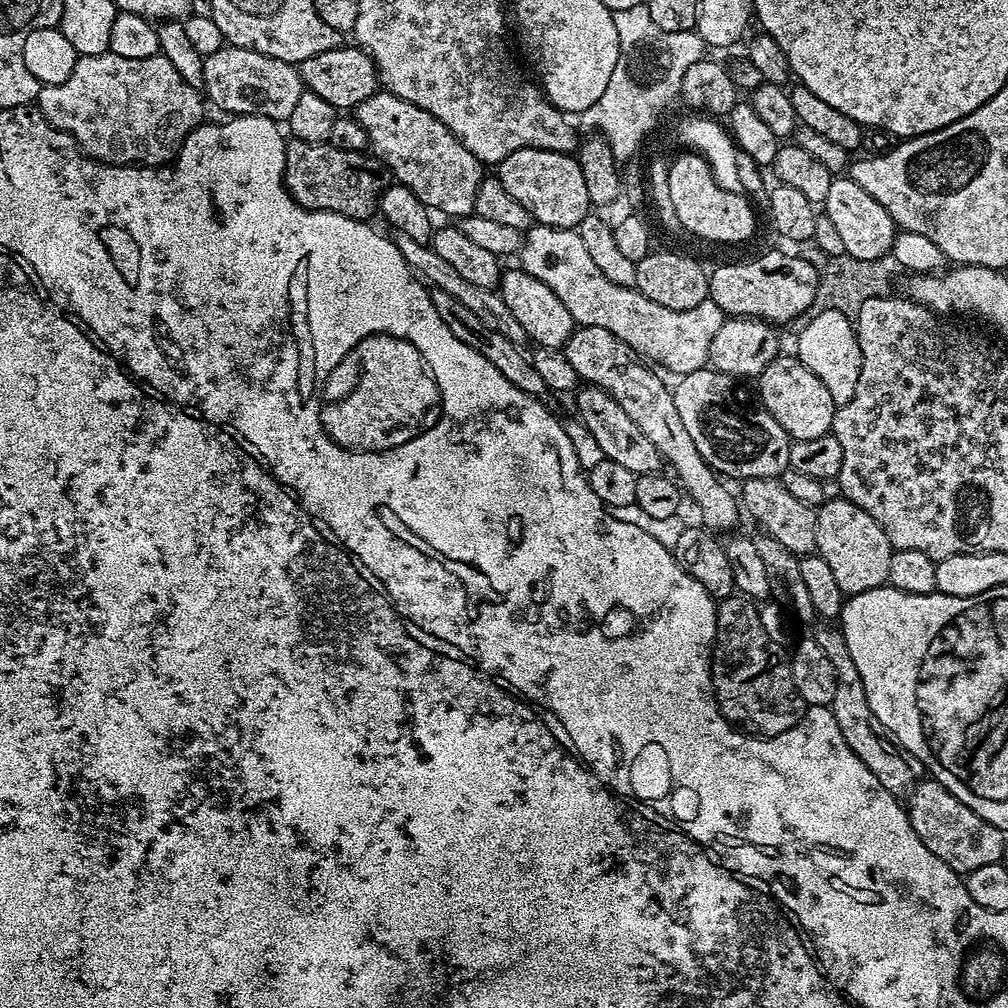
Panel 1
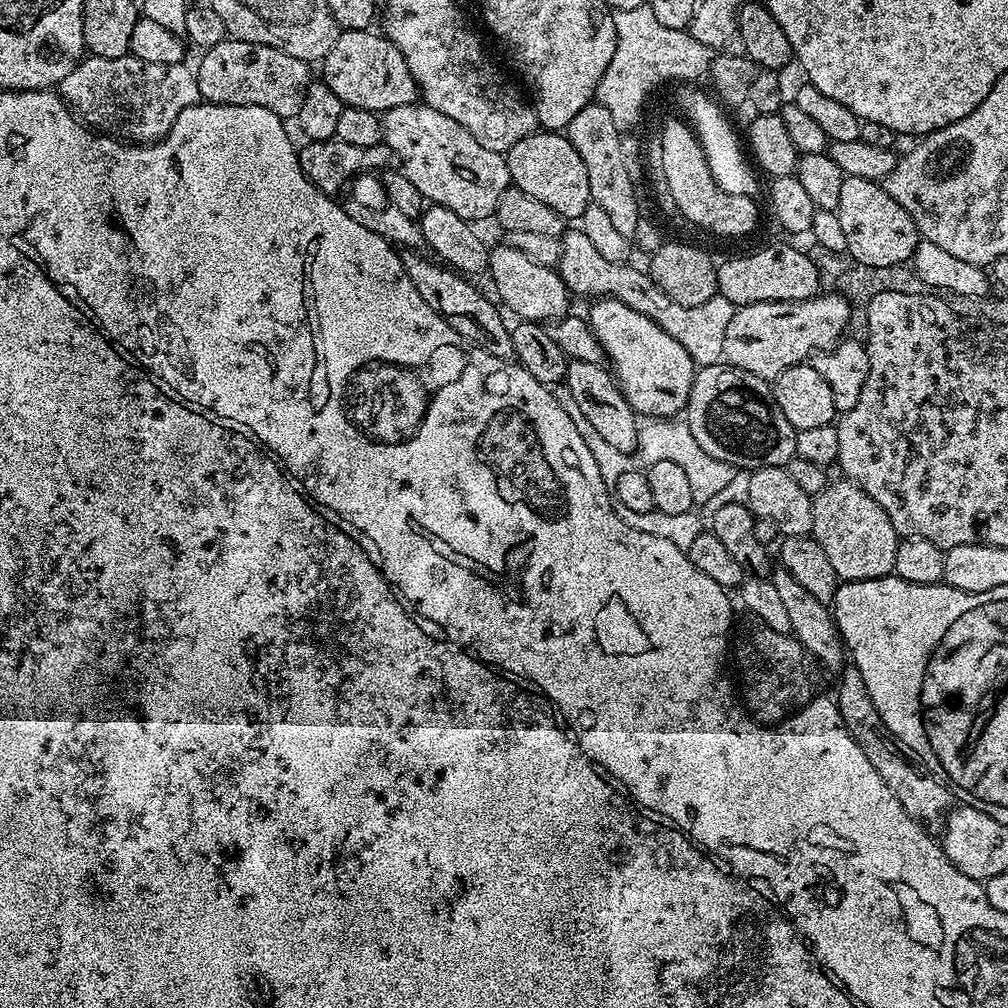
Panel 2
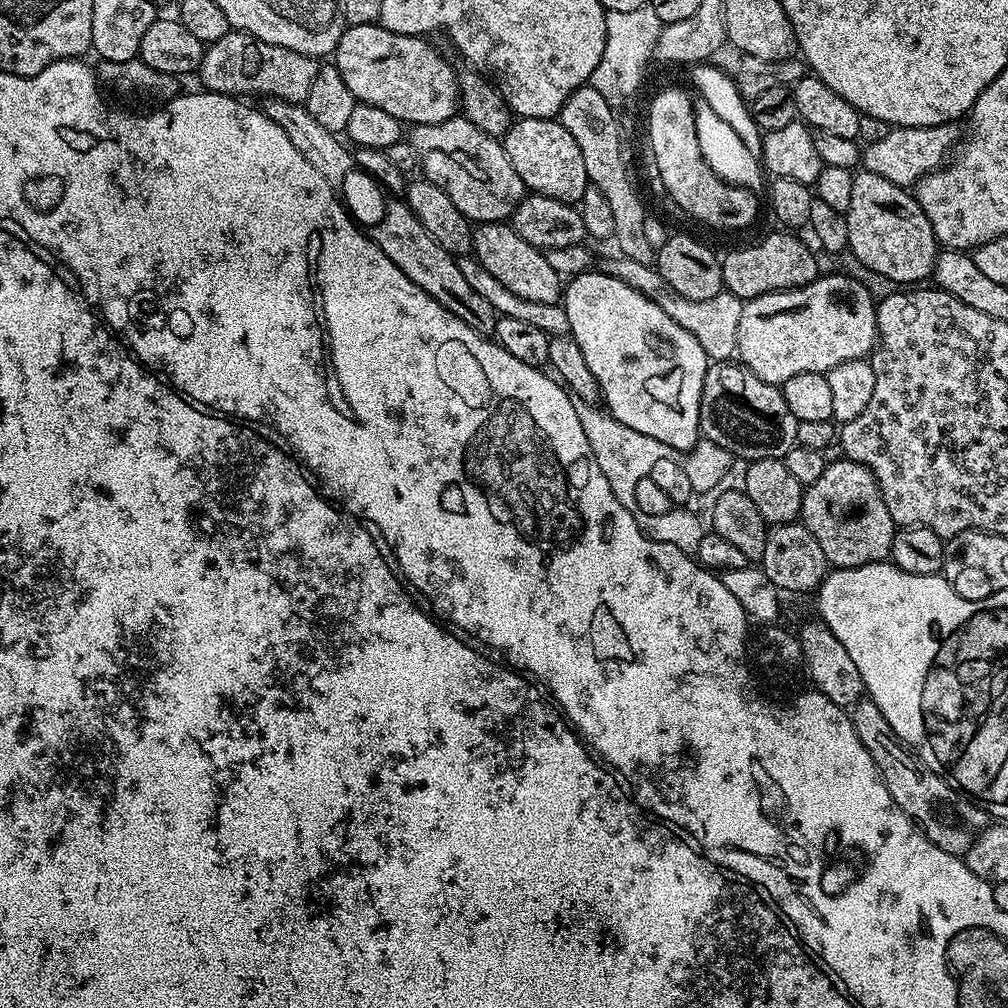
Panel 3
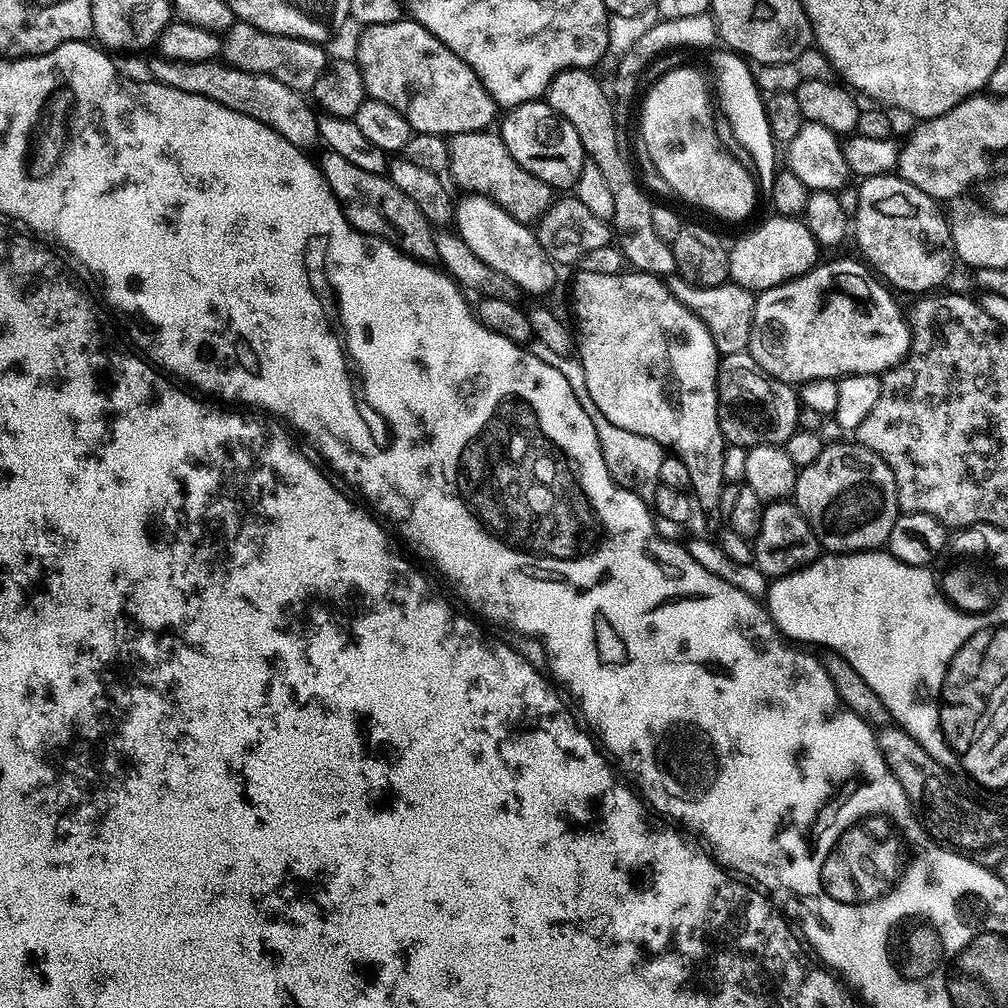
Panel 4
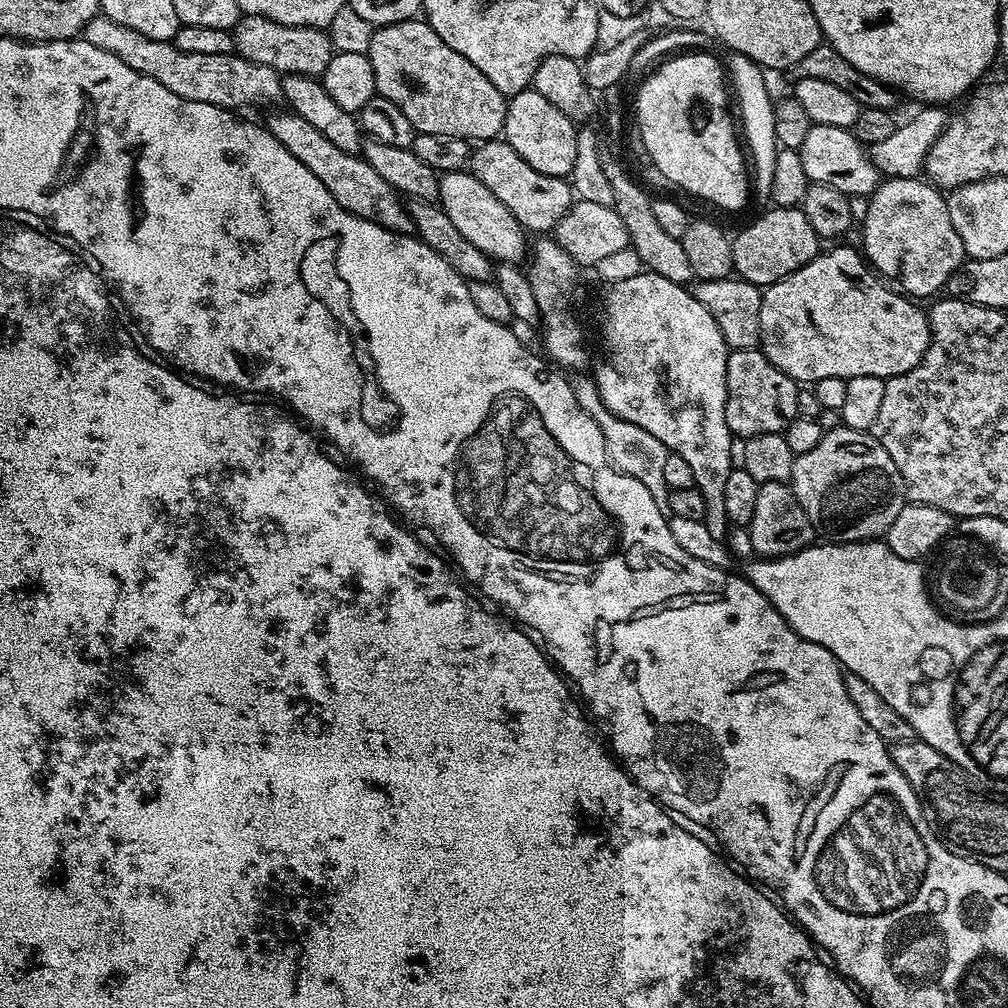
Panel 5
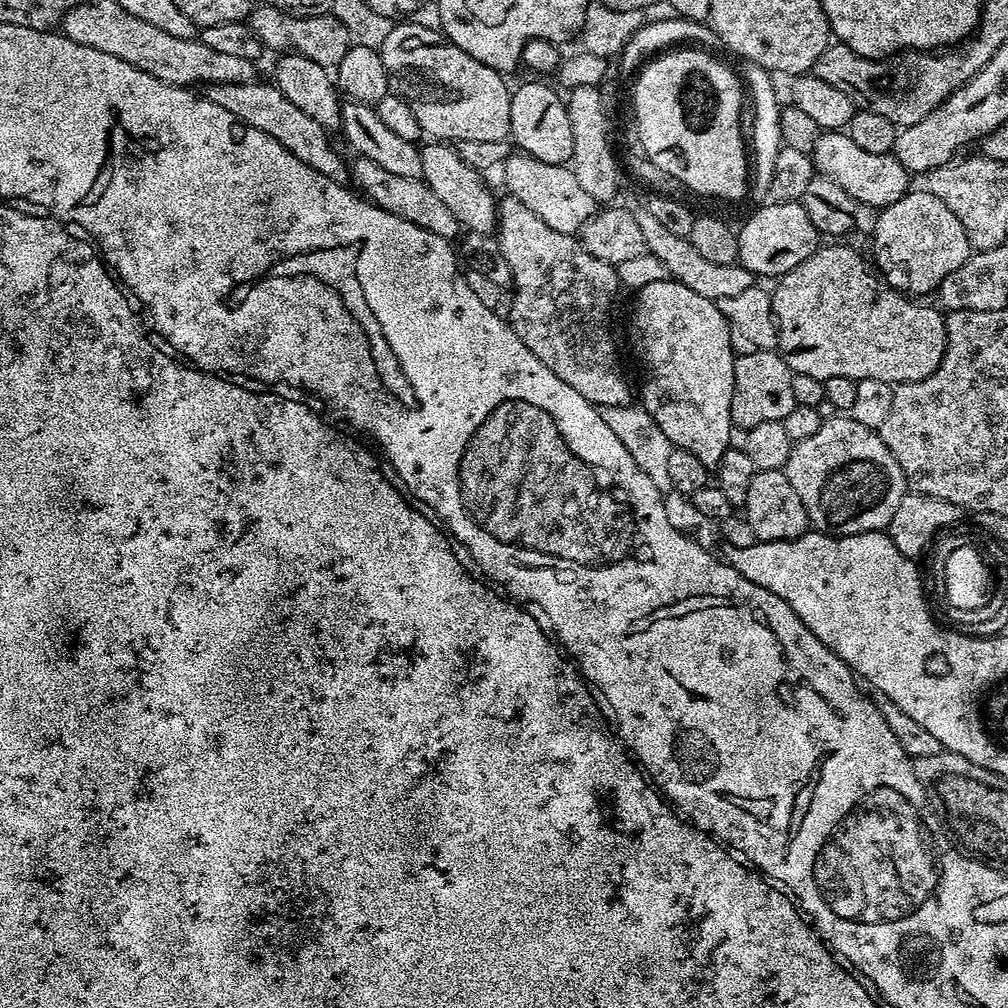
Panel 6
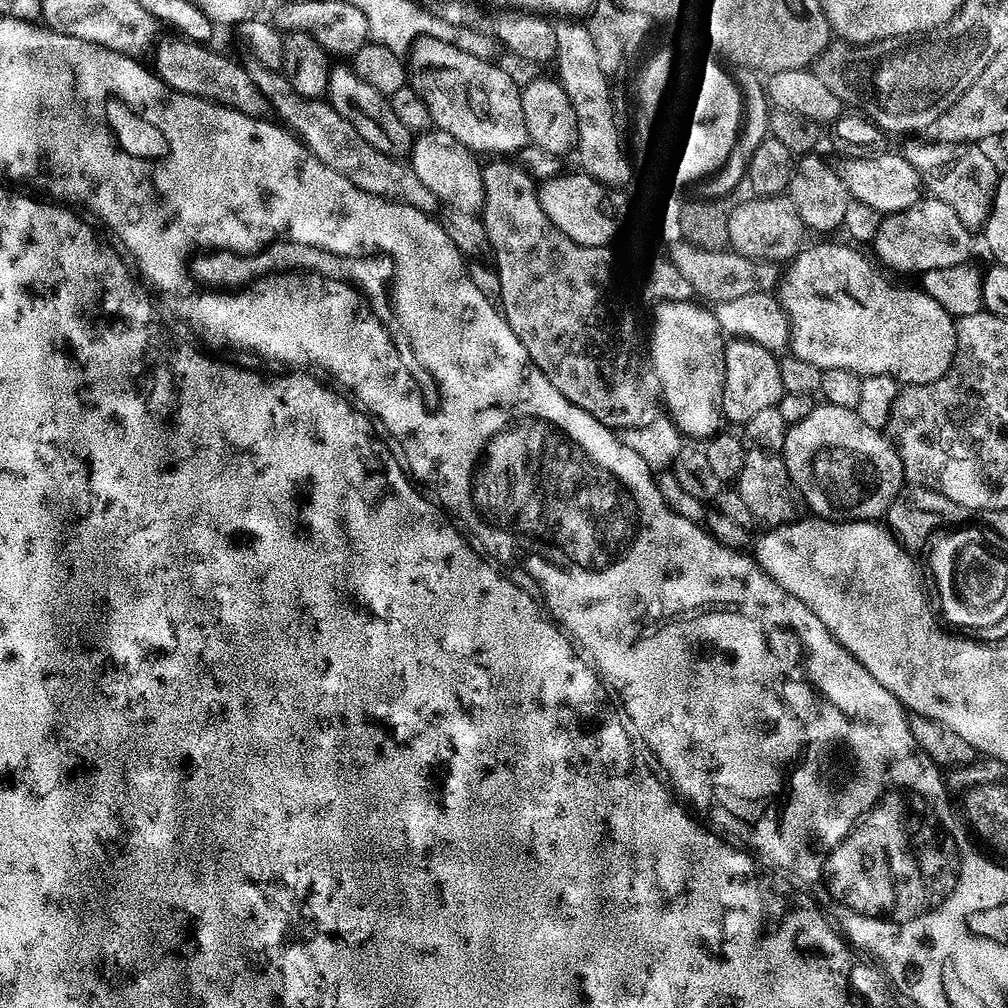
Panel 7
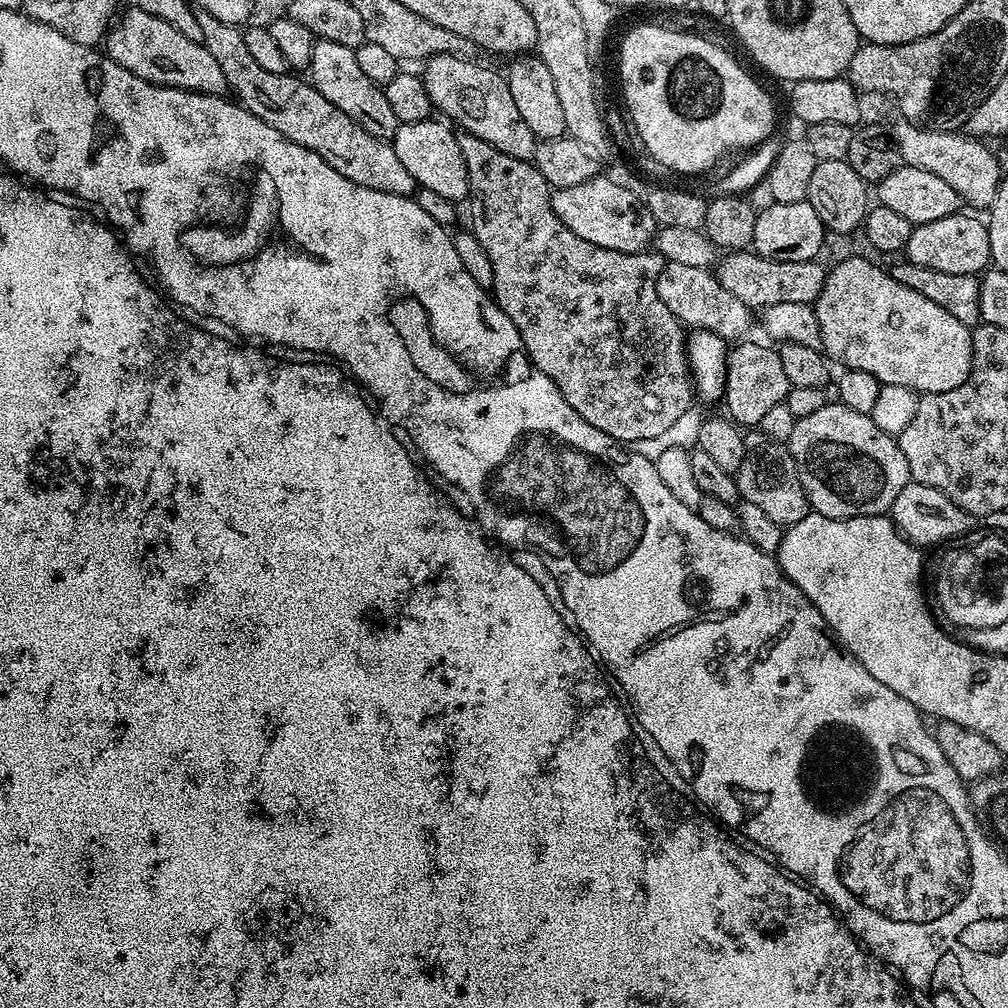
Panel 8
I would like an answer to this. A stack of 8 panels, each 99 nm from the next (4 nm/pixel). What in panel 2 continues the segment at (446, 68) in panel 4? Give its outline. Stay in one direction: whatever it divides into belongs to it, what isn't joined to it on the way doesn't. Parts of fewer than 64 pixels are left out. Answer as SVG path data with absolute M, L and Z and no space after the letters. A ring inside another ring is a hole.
M341 31L340 37L334 42L334 46L330 46L330 54L324 56L322 67L324 67L324 73L322 73L324 84L330 86L330 90L334 90L334 94L338 94L340 101L347 107L383 114L394 110L394 106L417 103L418 89L410 70L406 66L406 58L402 58L398 46L391 44L388 37L379 31Z

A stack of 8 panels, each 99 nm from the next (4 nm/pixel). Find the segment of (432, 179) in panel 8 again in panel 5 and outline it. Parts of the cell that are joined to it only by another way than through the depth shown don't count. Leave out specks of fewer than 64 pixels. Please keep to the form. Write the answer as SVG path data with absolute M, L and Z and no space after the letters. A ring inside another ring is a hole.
M461 170L456 172L445 172L440 176L440 199L438 201L445 214L454 222L458 234L466 238L466 242L474 242L478 250L482 250L493 261L505 264L517 264L525 259L528 244L524 242L525 229L514 218L482 182L473 176L471 171Z

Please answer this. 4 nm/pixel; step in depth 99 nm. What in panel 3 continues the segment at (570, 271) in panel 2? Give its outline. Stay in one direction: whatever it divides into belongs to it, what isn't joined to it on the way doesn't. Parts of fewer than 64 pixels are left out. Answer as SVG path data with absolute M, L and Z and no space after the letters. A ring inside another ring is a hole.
M623 258L615 259L602 264L603 271L634 286L636 290L646 294L646 298L650 298L655 304L662 306L662 310L666 310L666 314L670 314L670 318L674 318L674 322L678 322L678 326L682 326L682 330L690 330L690 334L694 334L694 338L698 338L702 350L706 350L709 361L728 362L736 356L738 322L742 322L745 301L739 300L733 292L727 290L719 292L714 298L705 300L682 298L682 294L678 294L678 290L674 290L674 286L670 286L670 282L666 282L666 278L662 278L660 271L652 264L643 264Z

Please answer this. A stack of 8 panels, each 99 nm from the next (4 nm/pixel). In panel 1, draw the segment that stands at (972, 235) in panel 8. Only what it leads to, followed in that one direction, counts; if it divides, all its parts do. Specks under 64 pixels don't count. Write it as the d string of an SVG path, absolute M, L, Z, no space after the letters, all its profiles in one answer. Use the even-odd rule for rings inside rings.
M837 175L830 182L830 190L822 203L822 212L837 228L845 256L876 260L891 253L892 243L898 231L895 222L879 202L874 202L874 198L870 198L870 194L866 194L866 190L862 190L862 186L858 186L858 182L854 182L847 175Z

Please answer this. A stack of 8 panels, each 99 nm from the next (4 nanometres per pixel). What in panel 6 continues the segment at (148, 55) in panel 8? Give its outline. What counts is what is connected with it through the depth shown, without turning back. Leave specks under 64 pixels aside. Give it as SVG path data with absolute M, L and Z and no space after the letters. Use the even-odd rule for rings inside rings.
M257 78L245 84L209 84L206 95L210 102L222 106L222 110L230 110L234 118L243 124L254 126L254 130L262 130L274 138L274 142L282 142L286 150L294 154L306 166L310 166L318 174L326 174L331 180L343 181L346 176L346 160L336 153L334 145L328 141L329 133L314 118L310 118L294 102L289 102L286 94L276 88L275 83L263 84L263 79Z

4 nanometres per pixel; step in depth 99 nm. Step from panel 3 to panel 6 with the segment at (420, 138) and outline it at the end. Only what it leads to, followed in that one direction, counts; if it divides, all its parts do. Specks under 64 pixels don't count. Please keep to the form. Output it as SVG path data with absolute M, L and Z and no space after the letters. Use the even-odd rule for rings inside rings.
M513 154L506 158L502 165L504 171L504 184L507 191L522 206L527 206L529 210L534 210L550 230L558 230L569 234L579 233L590 217L595 216L598 205L586 190L582 190L578 178L572 173L571 167L563 164L547 164L538 162L538 158L525 156L523 154Z

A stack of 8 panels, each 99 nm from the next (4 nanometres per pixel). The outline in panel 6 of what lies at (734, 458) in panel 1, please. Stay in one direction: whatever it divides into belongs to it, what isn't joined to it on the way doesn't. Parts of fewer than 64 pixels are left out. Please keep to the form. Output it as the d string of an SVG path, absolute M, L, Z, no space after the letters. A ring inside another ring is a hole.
M748 350L745 356L736 356L734 366L734 394L732 395L732 423L738 427L753 428L762 422L783 421L794 410L794 373L788 369L784 357L776 350Z

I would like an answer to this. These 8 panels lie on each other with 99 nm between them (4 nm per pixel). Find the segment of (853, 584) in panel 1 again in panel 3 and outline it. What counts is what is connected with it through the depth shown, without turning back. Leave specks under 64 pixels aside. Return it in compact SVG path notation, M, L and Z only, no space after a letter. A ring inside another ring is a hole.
M847 458L825 463L818 482L807 485L800 520L822 546L832 568L857 568L887 561L898 525L890 518L882 490L865 464Z

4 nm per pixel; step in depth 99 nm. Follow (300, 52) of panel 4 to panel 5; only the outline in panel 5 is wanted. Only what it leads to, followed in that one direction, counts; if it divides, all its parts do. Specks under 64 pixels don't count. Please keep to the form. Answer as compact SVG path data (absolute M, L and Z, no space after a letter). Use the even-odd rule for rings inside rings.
M241 15L236 27L231 29L235 55L262 66L270 66L281 74L290 76L323 77L326 66L334 54L332 40L323 28L286 26L261 16Z

